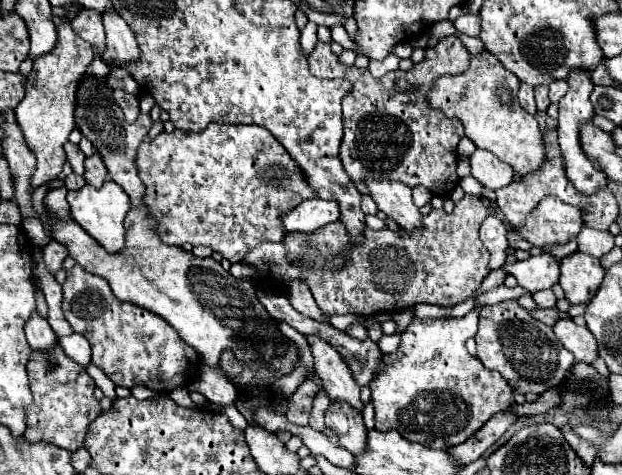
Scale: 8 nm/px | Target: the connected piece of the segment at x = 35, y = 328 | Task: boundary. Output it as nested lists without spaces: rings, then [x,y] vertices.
[[[34,313],[30,323],[26,323],[26,339],[34,351],[52,351],[58,345],[52,327],[38,313]]]

